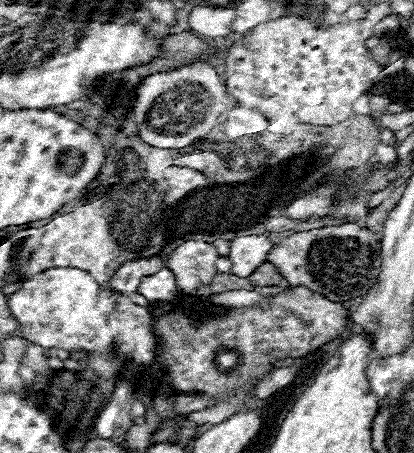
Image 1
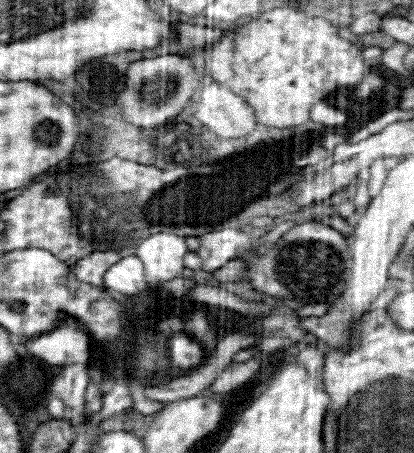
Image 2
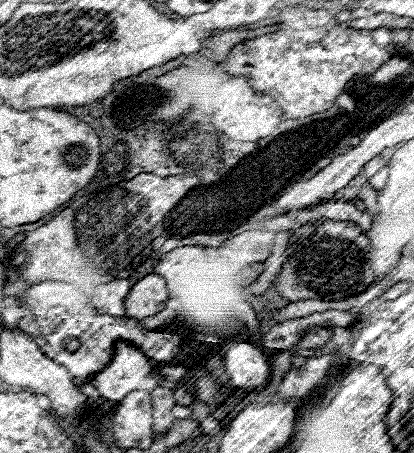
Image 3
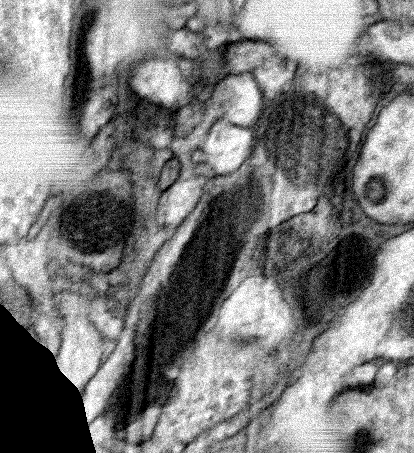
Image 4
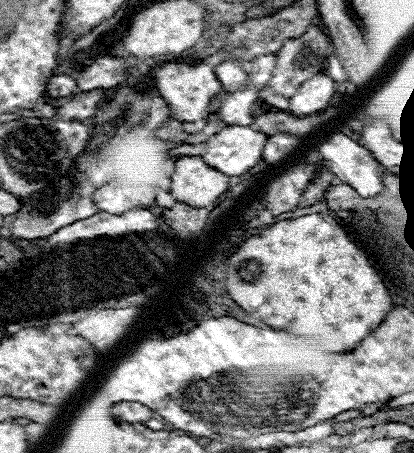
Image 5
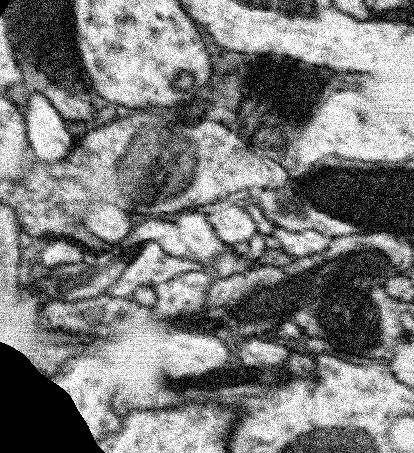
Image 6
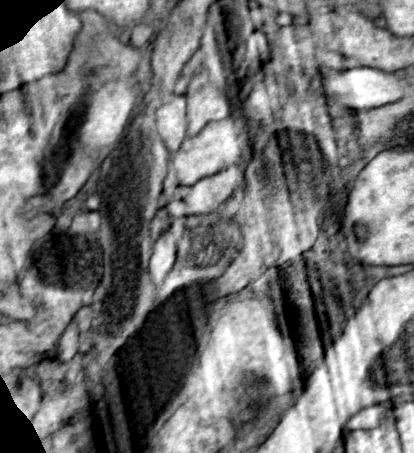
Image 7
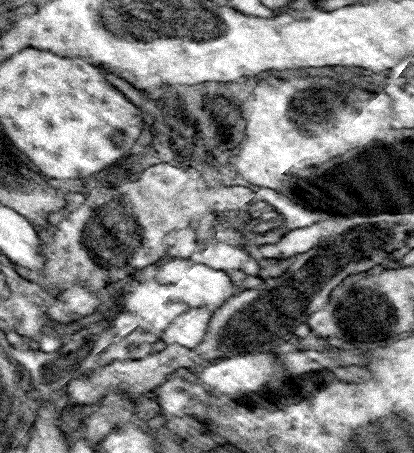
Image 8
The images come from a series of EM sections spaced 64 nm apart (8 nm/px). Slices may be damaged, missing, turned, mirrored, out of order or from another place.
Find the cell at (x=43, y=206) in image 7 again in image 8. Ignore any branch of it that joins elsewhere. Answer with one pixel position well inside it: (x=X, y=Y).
(x=352, y=374)

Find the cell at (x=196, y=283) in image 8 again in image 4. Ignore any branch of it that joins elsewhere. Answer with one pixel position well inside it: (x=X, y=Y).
(x=240, y=102)

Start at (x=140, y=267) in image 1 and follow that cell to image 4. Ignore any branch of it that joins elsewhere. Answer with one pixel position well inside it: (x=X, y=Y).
(x=273, y=79)

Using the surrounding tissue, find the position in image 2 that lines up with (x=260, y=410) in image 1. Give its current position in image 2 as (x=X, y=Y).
(x=214, y=405)

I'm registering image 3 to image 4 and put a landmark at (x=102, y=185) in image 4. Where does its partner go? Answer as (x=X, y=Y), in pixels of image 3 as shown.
(x=313, y=297)

